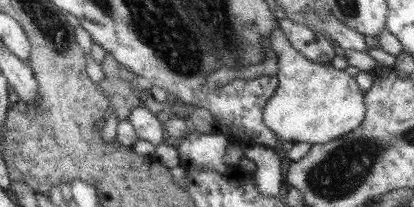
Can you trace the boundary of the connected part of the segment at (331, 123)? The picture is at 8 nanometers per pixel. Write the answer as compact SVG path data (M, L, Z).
M275 27L270 35L271 47L277 54L279 86L273 98L265 105L265 123L282 141L294 143L329 143L351 133L365 119L367 104L364 91L345 70L338 70L330 62L315 63L301 55L292 46L288 36L281 28Z

